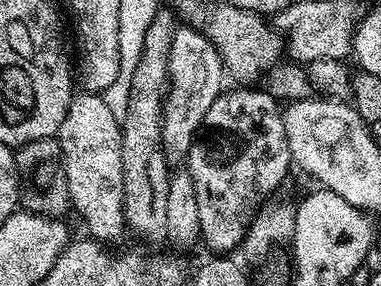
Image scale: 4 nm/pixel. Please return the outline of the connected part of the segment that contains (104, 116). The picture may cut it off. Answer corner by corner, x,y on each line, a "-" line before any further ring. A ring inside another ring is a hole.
78,94
67,109
67,117
58,129
56,142
61,142
59,158
65,169
72,210
81,214
92,238
105,245
126,234
123,205
123,153
121,123
111,113
100,94

